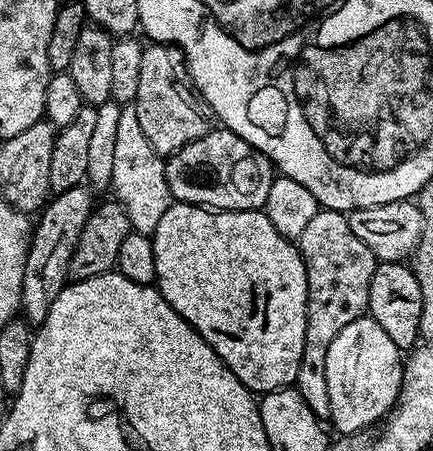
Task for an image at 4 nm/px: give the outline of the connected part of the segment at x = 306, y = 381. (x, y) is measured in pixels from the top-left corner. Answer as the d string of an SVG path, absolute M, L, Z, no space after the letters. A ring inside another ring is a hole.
M321 208L310 219L306 231L298 238L300 256L304 259L306 275L308 276L308 314L306 315L306 339L302 347L302 359L298 363L298 375L295 388L306 399L306 407L314 411L314 415L321 419L330 418L330 391L326 391L326 351L330 351L330 343L338 339L338 331L360 317L365 316L370 295L370 279L374 275L378 264L376 256L350 231L347 216L337 213L334 209Z

